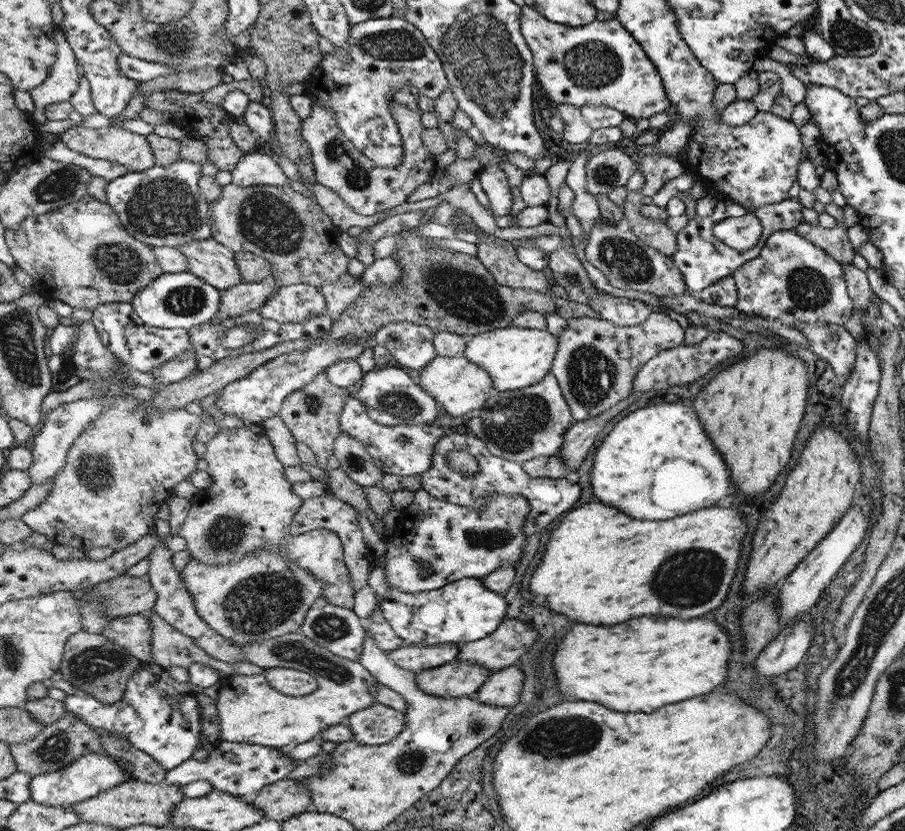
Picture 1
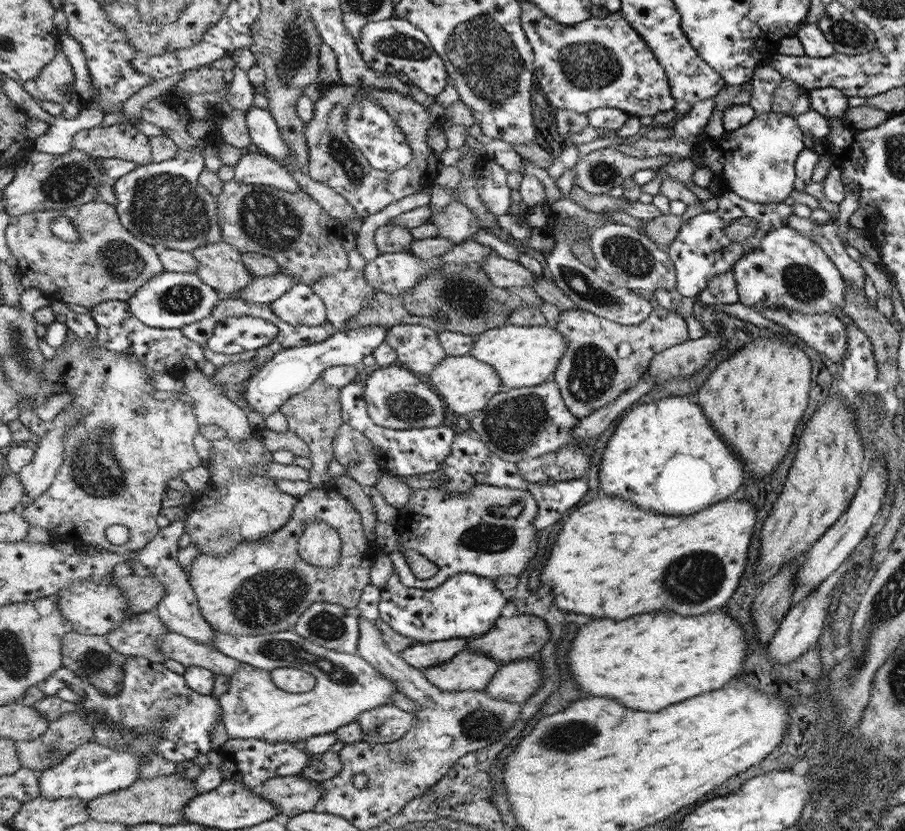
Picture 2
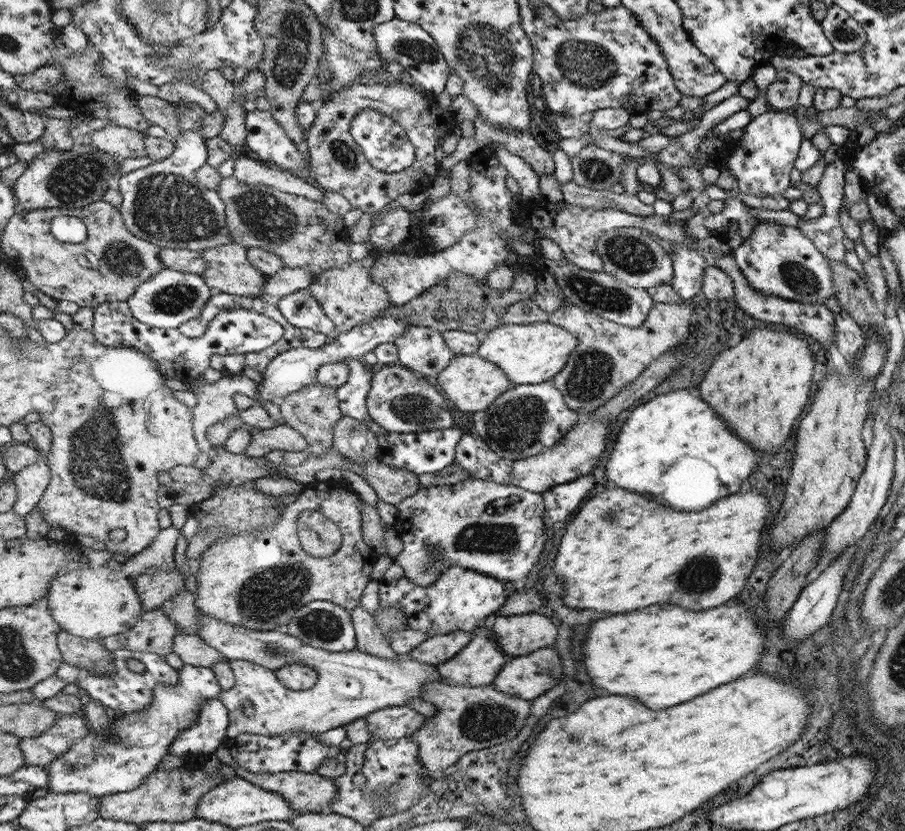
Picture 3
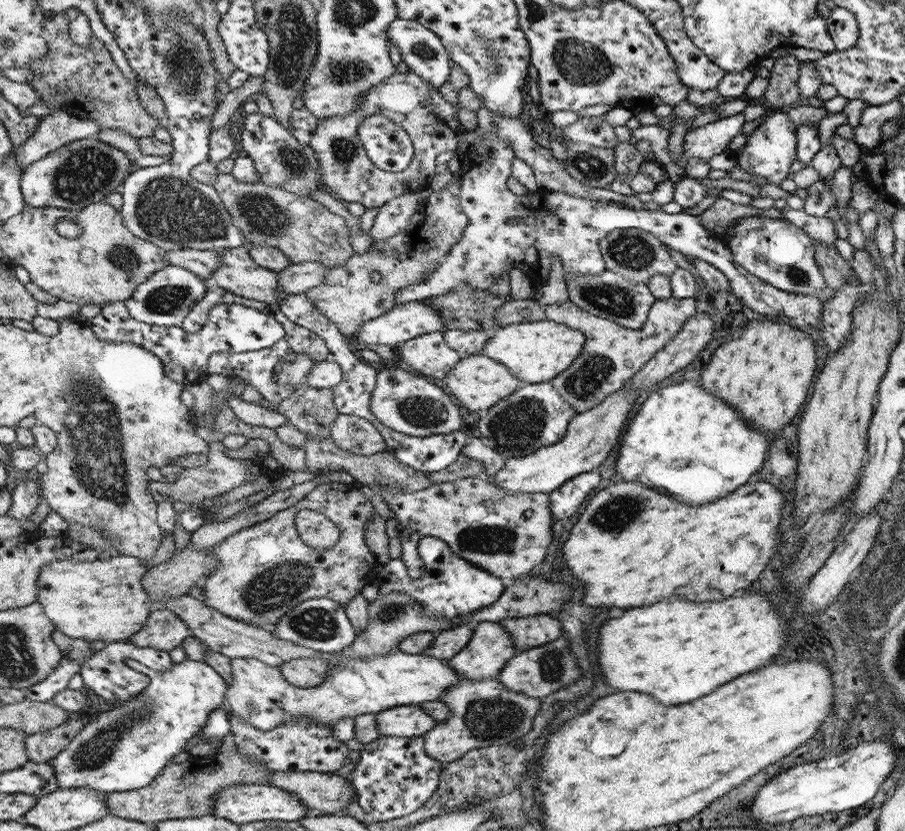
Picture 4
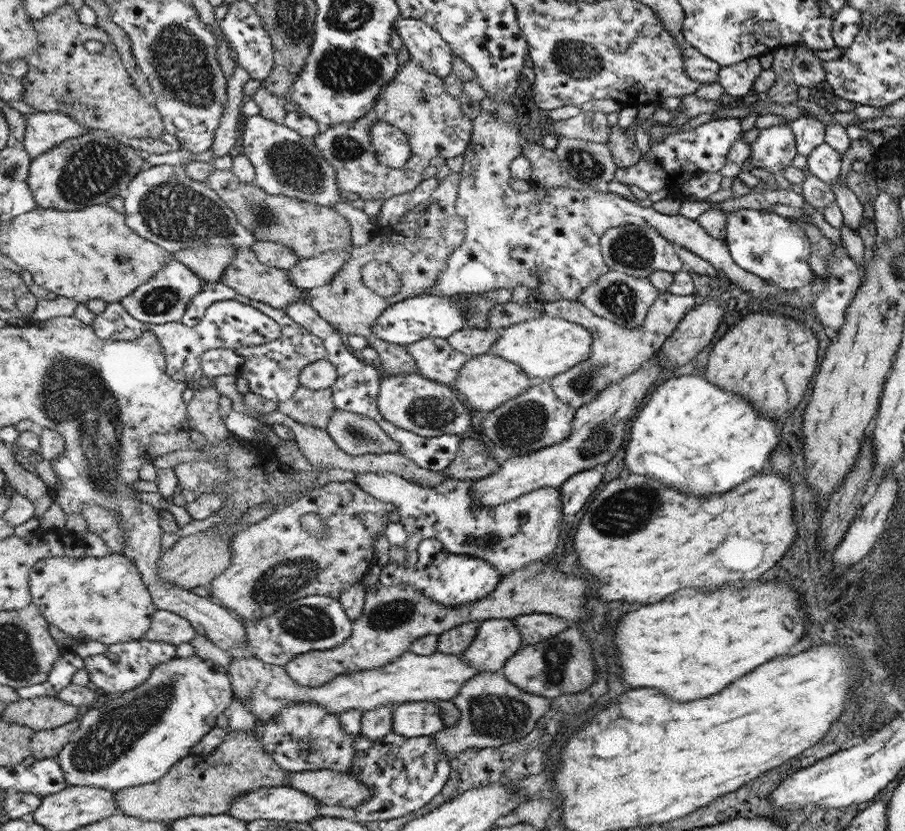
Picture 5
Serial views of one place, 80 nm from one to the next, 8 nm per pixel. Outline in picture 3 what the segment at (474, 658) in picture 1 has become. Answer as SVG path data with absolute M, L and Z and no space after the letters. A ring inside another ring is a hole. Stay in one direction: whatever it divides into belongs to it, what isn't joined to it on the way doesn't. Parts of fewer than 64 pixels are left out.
M542 612L497 616L491 620L490 627L498 637L499 648L507 652L508 660L554 645L558 638L556 624Z

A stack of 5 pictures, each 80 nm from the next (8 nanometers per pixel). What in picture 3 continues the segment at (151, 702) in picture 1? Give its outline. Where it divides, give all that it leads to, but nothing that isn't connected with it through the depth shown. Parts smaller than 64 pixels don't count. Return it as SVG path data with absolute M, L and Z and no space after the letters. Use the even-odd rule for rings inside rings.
M119 648L113 651L113 663L115 668L107 674L99 674L95 670L88 670L89 673L80 683L83 690L87 690L92 700L96 700L105 708L112 708L116 714L129 714L150 708L153 702L155 686L159 682L163 684L176 684L179 679L179 671L166 663L166 656L160 656L155 652L138 652ZM140 660L146 669L144 672L134 672L126 665L126 661ZM208 699L199 712L199 718L170 746L169 754L187 759L201 754L213 754L227 737L228 709L219 699Z

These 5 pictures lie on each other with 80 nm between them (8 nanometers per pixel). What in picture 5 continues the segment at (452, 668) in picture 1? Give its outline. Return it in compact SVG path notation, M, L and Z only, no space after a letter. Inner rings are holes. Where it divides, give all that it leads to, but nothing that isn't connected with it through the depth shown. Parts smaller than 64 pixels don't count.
M489 619L478 625L474 642L460 655L482 673L500 672L511 656L524 647L523 637L512 619Z

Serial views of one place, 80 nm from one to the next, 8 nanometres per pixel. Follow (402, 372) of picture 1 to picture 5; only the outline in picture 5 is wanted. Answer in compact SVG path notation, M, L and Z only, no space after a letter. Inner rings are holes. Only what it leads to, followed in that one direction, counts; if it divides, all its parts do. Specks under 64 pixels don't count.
M400 374L381 378L378 389L378 411L388 422L402 430L408 430L422 437L462 435L470 428L470 416L464 402L450 387L422 378L419 374Z

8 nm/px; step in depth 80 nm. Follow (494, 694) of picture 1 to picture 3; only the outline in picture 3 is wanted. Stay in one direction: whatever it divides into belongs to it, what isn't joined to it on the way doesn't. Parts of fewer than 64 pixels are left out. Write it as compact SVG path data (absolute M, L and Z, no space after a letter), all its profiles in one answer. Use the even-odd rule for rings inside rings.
M554 645L510 658L494 680L494 687L522 700L534 700L562 680L562 662Z

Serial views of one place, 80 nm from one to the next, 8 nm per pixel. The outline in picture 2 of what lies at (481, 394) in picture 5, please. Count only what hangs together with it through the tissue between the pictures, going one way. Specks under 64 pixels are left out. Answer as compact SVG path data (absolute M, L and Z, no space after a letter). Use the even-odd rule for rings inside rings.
M470 354L464 356L447 356L428 376L440 398L448 404L454 413L464 416L468 412L478 412L487 407L492 398L504 390L500 376L491 365L478 361Z

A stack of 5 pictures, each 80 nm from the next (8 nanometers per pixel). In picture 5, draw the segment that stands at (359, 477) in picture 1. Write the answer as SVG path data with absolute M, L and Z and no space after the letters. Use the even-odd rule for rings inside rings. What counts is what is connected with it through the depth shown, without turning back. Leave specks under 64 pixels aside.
M335 410L325 430L340 450L358 456L400 453L399 444L375 420L355 413Z

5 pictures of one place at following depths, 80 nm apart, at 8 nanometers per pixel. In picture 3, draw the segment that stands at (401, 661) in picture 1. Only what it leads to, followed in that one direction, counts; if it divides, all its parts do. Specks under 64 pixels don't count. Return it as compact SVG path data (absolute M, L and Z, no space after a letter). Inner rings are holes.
M463 630L450 634L433 635L407 655L414 657L415 660L438 666L440 663L446 663L448 659L458 655L464 647L468 646L473 637L473 633Z

